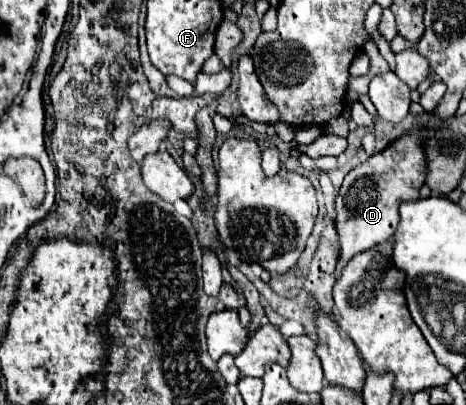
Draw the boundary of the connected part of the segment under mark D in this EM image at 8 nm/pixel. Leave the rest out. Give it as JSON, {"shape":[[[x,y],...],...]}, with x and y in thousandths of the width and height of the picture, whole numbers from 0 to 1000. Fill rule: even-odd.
{"shape":[[[884,319],[876,333],[841,348],[833,368],[798,383],[790,398],[755,417],[721,486],[721,575],[725,620],[738,644],[833,595],[854,556],[854,511],[867,496],[893,496],[910,457],[914,388],[906,378],[906,323]]]}

